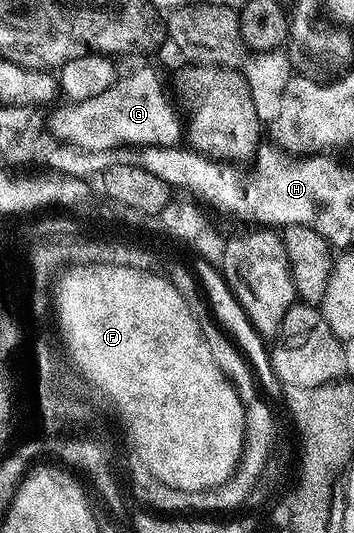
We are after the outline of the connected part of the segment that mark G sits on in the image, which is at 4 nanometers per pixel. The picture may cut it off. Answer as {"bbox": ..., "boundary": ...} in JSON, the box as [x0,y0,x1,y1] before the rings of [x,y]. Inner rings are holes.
{"bbox":[52,67,182,152],"boundary":[[[142,67],[132,71],[129,75],[121,74],[106,93],[98,93],[98,97],[78,99],[69,102],[66,106],[57,106],[52,115],[52,131],[57,135],[61,144],[77,147],[80,151],[107,151],[115,152],[115,147],[125,143],[131,149],[142,147],[174,147],[182,137],[182,115],[172,108],[168,100],[168,91],[164,88],[164,79],[152,67]]]}

